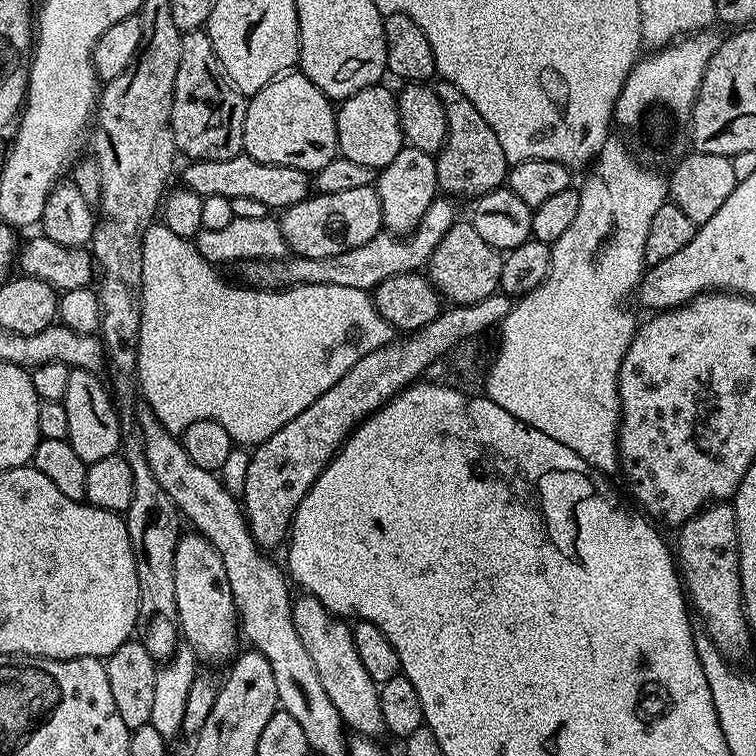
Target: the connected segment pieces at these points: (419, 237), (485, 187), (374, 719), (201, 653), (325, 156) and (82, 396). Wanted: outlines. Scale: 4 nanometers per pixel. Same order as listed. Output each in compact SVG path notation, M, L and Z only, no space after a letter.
M437 198L426 210L411 234L397 238L382 230L370 242L342 250L330 258L306 258L295 254L276 260L245 260L239 265L240 276L245 285L257 290L283 290L303 284L321 284L322 286L351 286L353 290L371 293L377 284L394 274L420 272L434 254L438 242L447 234L452 225L457 223L456 208L448 198Z
M440 82L435 85L435 89L442 98L448 123L448 136L444 139L444 147L435 153L439 191L452 198L475 198L501 187L507 181L510 161L506 158L502 145L498 143L498 134L490 130L486 118L478 114L474 102L470 102L470 98L466 98L466 94L458 90L458 86Z
M307 594L295 597L292 621L298 630L298 638L302 638L302 646L306 646L306 650L310 650L310 658L314 658L318 678L322 678L326 694L330 694L330 702L338 706L338 714L345 725L349 729L354 728L352 730L361 736L379 737L379 732L385 731L380 690L370 674L366 674L362 658L358 658L358 646L354 646L351 627L341 617L332 615L320 600Z
M188 534L181 535L178 546L176 547L176 553L174 554L174 598L178 602L178 618L180 619L180 630L183 639L186 641L187 647L191 648L201 661L209 660L212 664L220 664L225 660L225 662L231 661L233 657L237 655L238 649L242 644L242 632L238 627L238 613L236 610L236 603L232 597L232 591L230 590L230 578L226 578L226 566L222 564L222 558L218 554L216 547L212 545L205 536L199 534Z
M292 70L276 77L254 93L247 105L243 155L258 162L290 166L309 174L319 172L326 162L336 159L336 108L303 72Z
M74 368L66 394L62 401L66 410L66 419L70 425L68 444L74 446L74 454L82 458L84 464L98 462L98 458L110 458L121 451L120 412L112 405L112 396L104 389L95 371L87 368Z

